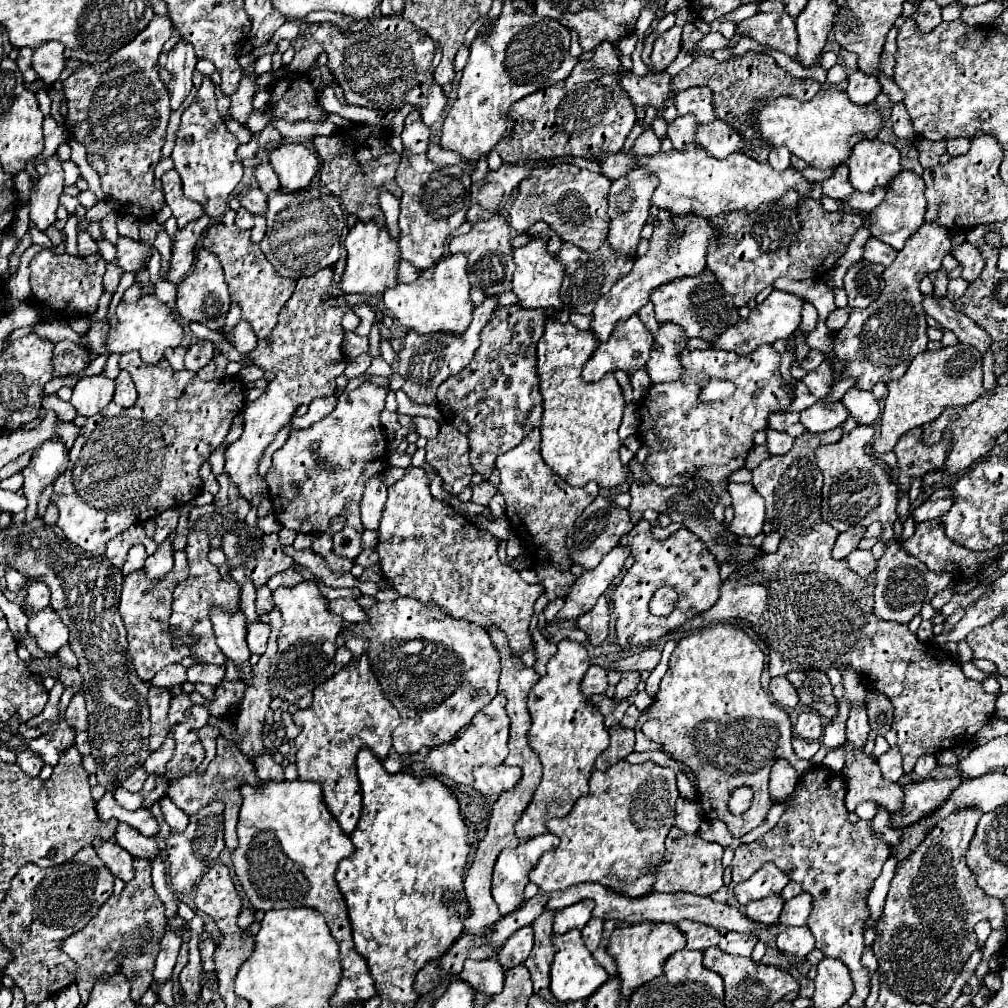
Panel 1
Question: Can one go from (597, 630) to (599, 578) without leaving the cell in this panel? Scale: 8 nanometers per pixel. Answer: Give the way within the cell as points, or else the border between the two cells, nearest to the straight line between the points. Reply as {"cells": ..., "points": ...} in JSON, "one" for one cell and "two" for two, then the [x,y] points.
{"cells":"two","points":[[576,622],[581,616],[587,615],[587,612],[590,612],[595,607],[595,604],[599,601],[599,598],[602,595],[604,595]]}

